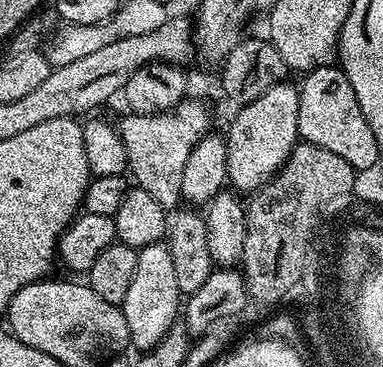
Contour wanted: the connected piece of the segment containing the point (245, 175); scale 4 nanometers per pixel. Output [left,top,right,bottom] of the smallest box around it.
[226,80,300,192]

